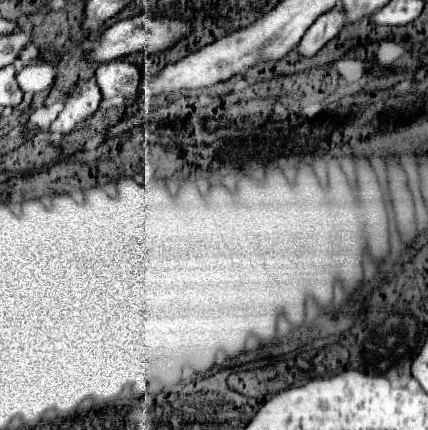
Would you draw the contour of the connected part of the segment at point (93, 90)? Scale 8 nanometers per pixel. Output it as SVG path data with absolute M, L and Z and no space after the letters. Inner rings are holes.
M86 80L82 82L84 84L84 90L80 92L78 98L74 100L66 100L66 106L64 110L58 114L58 118L52 122L50 126L50 132L60 132L60 134L68 134L72 132L80 122L88 120L96 110L98 110L98 104L102 100L100 96L100 90L96 86L94 80Z

